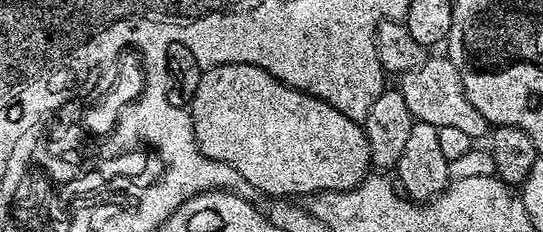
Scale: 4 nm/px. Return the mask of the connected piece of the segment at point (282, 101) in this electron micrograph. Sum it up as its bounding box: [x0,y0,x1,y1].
[224,63,372,197]

